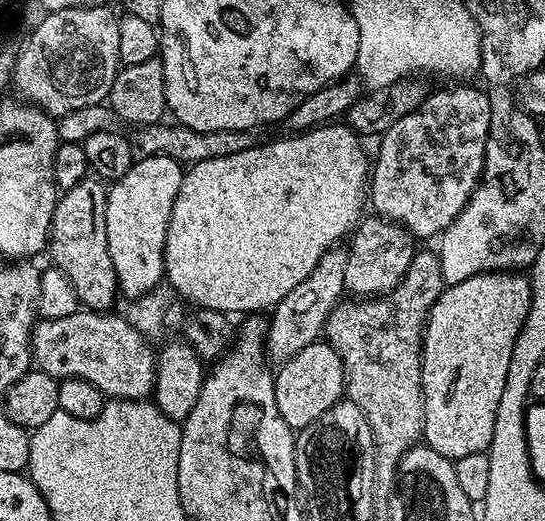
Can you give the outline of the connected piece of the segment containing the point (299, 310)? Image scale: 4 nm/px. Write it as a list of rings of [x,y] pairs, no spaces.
[[[336,247],[329,250],[309,271],[309,279],[297,283],[285,299],[281,299],[270,310],[269,324],[267,327],[267,343],[265,352],[268,358],[282,363],[297,355],[301,347],[309,347],[309,343],[320,340],[323,337],[323,327],[332,310],[339,304],[345,293],[345,263],[347,262],[347,250]]]

